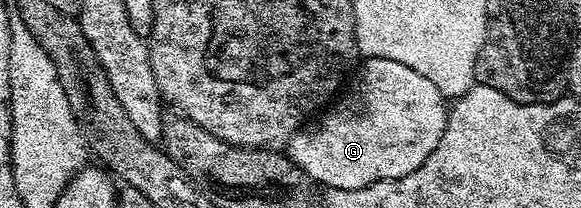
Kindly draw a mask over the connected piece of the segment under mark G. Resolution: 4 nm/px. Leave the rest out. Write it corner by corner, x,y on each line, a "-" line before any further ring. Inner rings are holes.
366,57
360,69
361,77
352,78
349,97
343,98
337,109
326,108
320,115
306,121
287,143
287,156
308,175
310,181
325,189
358,189
376,181
411,175
411,171
418,169
427,155
439,147
439,139
443,139
447,98
431,79
419,75
419,71
411,71
411,67
404,63
395,63
395,59

